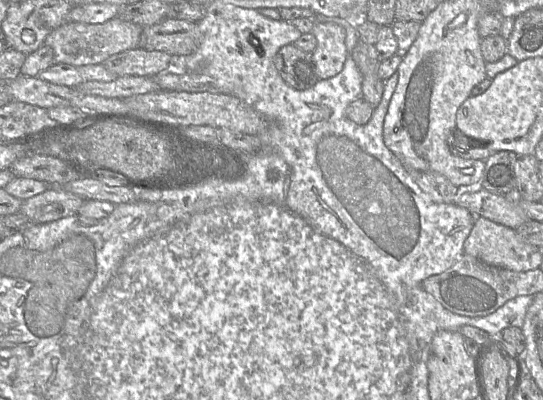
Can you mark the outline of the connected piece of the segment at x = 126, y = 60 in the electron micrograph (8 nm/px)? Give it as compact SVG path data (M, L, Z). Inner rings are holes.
M138 47L112 55L101 64L117 77L155 76L165 72L170 61L171 55L166 52Z

